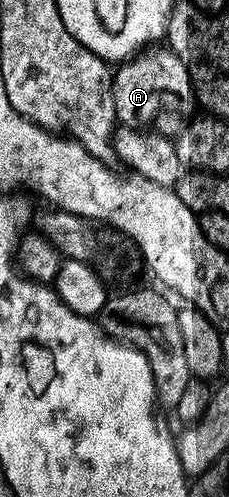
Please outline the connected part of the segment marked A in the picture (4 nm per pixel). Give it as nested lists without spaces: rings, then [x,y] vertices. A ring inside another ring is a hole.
[[[150,45],[113,71],[113,100],[120,126],[148,129],[158,135],[180,135],[195,115],[193,78],[187,73],[187,65],[165,45]]]

